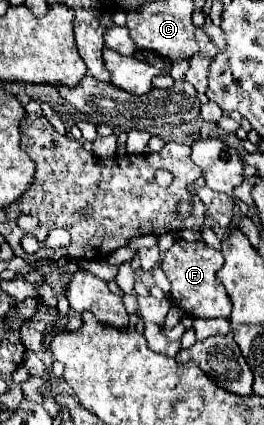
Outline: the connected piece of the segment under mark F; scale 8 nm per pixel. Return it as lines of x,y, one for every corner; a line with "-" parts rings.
176,240
174,246
164,254
162,270
172,284
172,304
182,308
194,318
228,318
230,316
230,298
226,290
216,280
216,270
224,264
222,252
206,246
204,242
184,242

